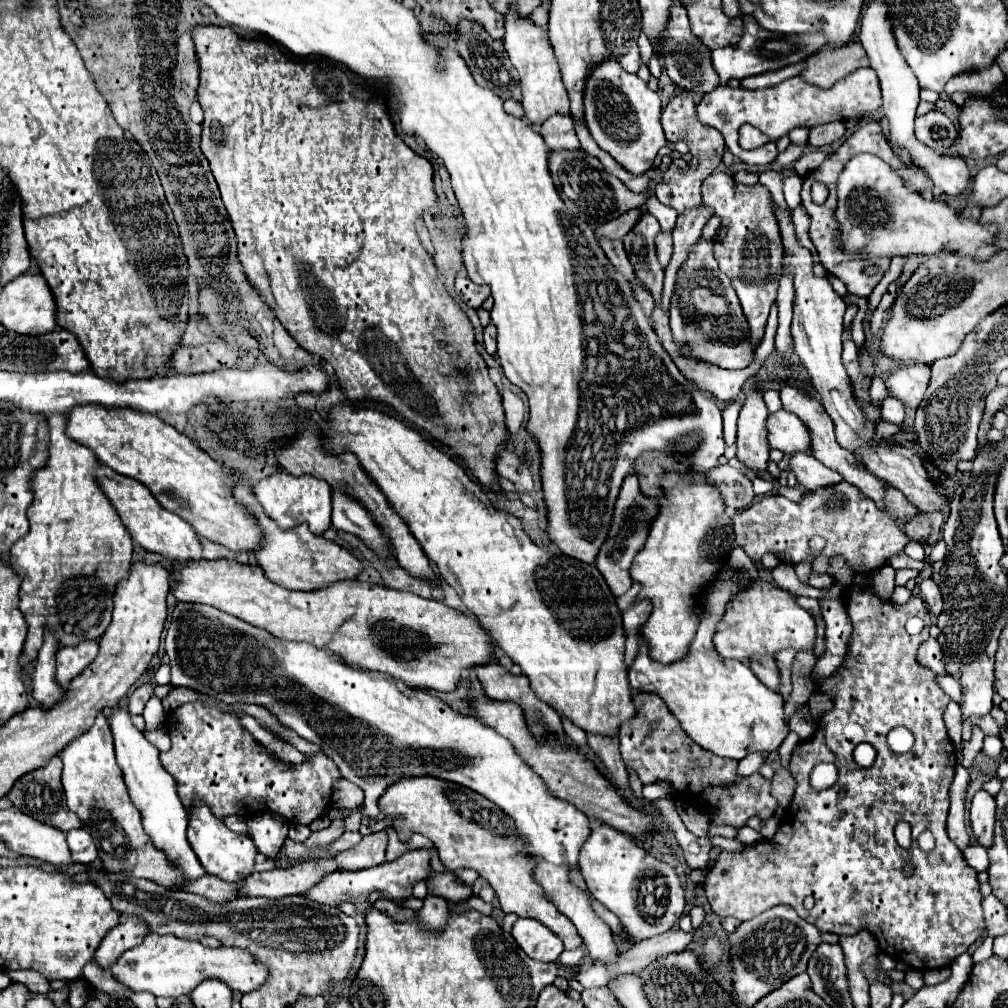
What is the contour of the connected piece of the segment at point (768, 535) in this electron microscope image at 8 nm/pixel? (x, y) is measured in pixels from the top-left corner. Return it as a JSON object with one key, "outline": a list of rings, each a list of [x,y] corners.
{"outline":[[[839,482],[839,484],[835,484],[835,486],[827,486],[827,488],[819,488],[819,490],[813,490],[813,492],[807,492],[807,494],[803,494],[803,498],[801,498],[801,502],[791,502],[789,498],[785,498],[785,496],[763,496],[759,502],[753,502],[751,504],[751,508],[745,508],[741,514],[737,514],[735,518],[733,518],[733,528],[735,528],[735,534],[737,534],[737,544],[757,562],[765,552],[771,552],[771,554],[775,554],[777,558],[779,558],[779,562],[785,562],[785,564],[801,564],[801,562],[805,562],[807,558],[811,558],[811,548],[809,548],[809,540],[813,538],[813,536],[821,536],[821,538],[825,538],[825,548],[819,552],[819,554],[815,554],[813,558],[811,558],[811,568],[813,568],[813,572],[817,572],[817,574],[825,574],[827,570],[829,570],[829,566],[831,566],[831,558],[843,558],[845,560],[845,564],[851,568],[851,570],[855,570],[855,572],[859,572],[859,574],[863,574],[863,572],[873,572],[873,570],[877,570],[877,568],[881,568],[881,566],[885,566],[885,562],[891,558],[891,556],[897,556],[897,554],[901,554],[903,552],[903,548],[911,542],[911,538],[903,532],[903,524],[907,524],[913,516],[917,516],[919,514],[919,510],[915,508],[915,504],[911,504],[905,496],[903,496],[903,492],[899,492],[897,488],[893,488],[893,486],[885,486],[885,496],[883,496],[883,508],[879,508],[871,498],[867,498],[857,486],[853,486],[853,484],[849,484],[849,482]]]}

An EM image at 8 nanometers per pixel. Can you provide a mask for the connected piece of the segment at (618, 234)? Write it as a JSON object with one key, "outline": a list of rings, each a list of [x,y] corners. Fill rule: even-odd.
{"outline":[[[633,208],[633,210],[625,212],[625,214],[621,214],[619,218],[615,218],[615,220],[611,220],[611,222],[595,228],[595,238],[597,238],[597,240],[601,240],[601,238],[621,240],[621,238],[633,228],[633,224],[637,222],[637,218],[639,218],[639,210]]]}

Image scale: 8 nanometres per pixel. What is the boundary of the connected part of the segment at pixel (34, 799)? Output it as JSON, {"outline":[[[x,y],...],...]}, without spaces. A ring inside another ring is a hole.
{"outline":[[[53,756],[43,768],[37,768],[37,770],[31,770],[27,772],[25,776],[21,776],[15,786],[11,788],[11,792],[7,794],[7,798],[11,800],[13,808],[21,810],[23,814],[39,820],[39,822],[45,822],[45,824],[51,824],[55,828],[59,828],[61,832],[69,832],[73,828],[81,828],[81,820],[79,816],[75,816],[67,806],[65,806],[65,796],[63,796],[63,786],[61,786],[61,758],[59,756]]]}

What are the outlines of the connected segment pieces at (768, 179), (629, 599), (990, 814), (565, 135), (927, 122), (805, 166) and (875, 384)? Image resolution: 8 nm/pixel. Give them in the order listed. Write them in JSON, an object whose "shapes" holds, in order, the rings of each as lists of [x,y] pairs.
{"shapes":[[[[763,170],[759,174],[759,183],[769,188],[775,204],[781,208],[781,210],[787,210],[787,204],[783,200],[783,190],[781,190],[781,180],[783,180],[783,174],[779,170]]],[[[634,582],[627,594],[624,594],[617,598],[617,606],[621,613],[623,612],[623,610],[626,610],[629,607],[629,604],[632,604],[636,600],[636,597],[640,590],[641,584]]],[[[977,792],[971,802],[969,819],[975,840],[989,848],[994,836],[995,798],[989,792]]],[[[551,116],[541,126],[541,136],[551,152],[555,150],[579,150],[579,140],[573,130],[571,116]]],[[[937,110],[917,116],[915,134],[923,144],[927,144],[929,148],[933,148],[939,154],[943,154],[959,136],[953,122]]],[[[811,150],[811,152],[803,154],[803,156],[795,162],[795,172],[797,172],[799,176],[807,176],[809,172],[817,170],[830,155],[831,154],[827,154],[827,152],[823,152],[823,150]]],[[[874,376],[869,389],[869,395],[872,399],[873,405],[880,408],[882,401],[888,397],[888,391],[884,385],[881,377]]]]}

